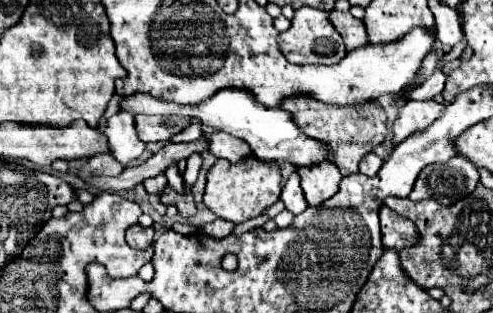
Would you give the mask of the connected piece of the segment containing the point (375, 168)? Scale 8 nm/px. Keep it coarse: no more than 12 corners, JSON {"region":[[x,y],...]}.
{"region":[[371,152],[361,160],[359,172],[375,176],[383,160]]}

